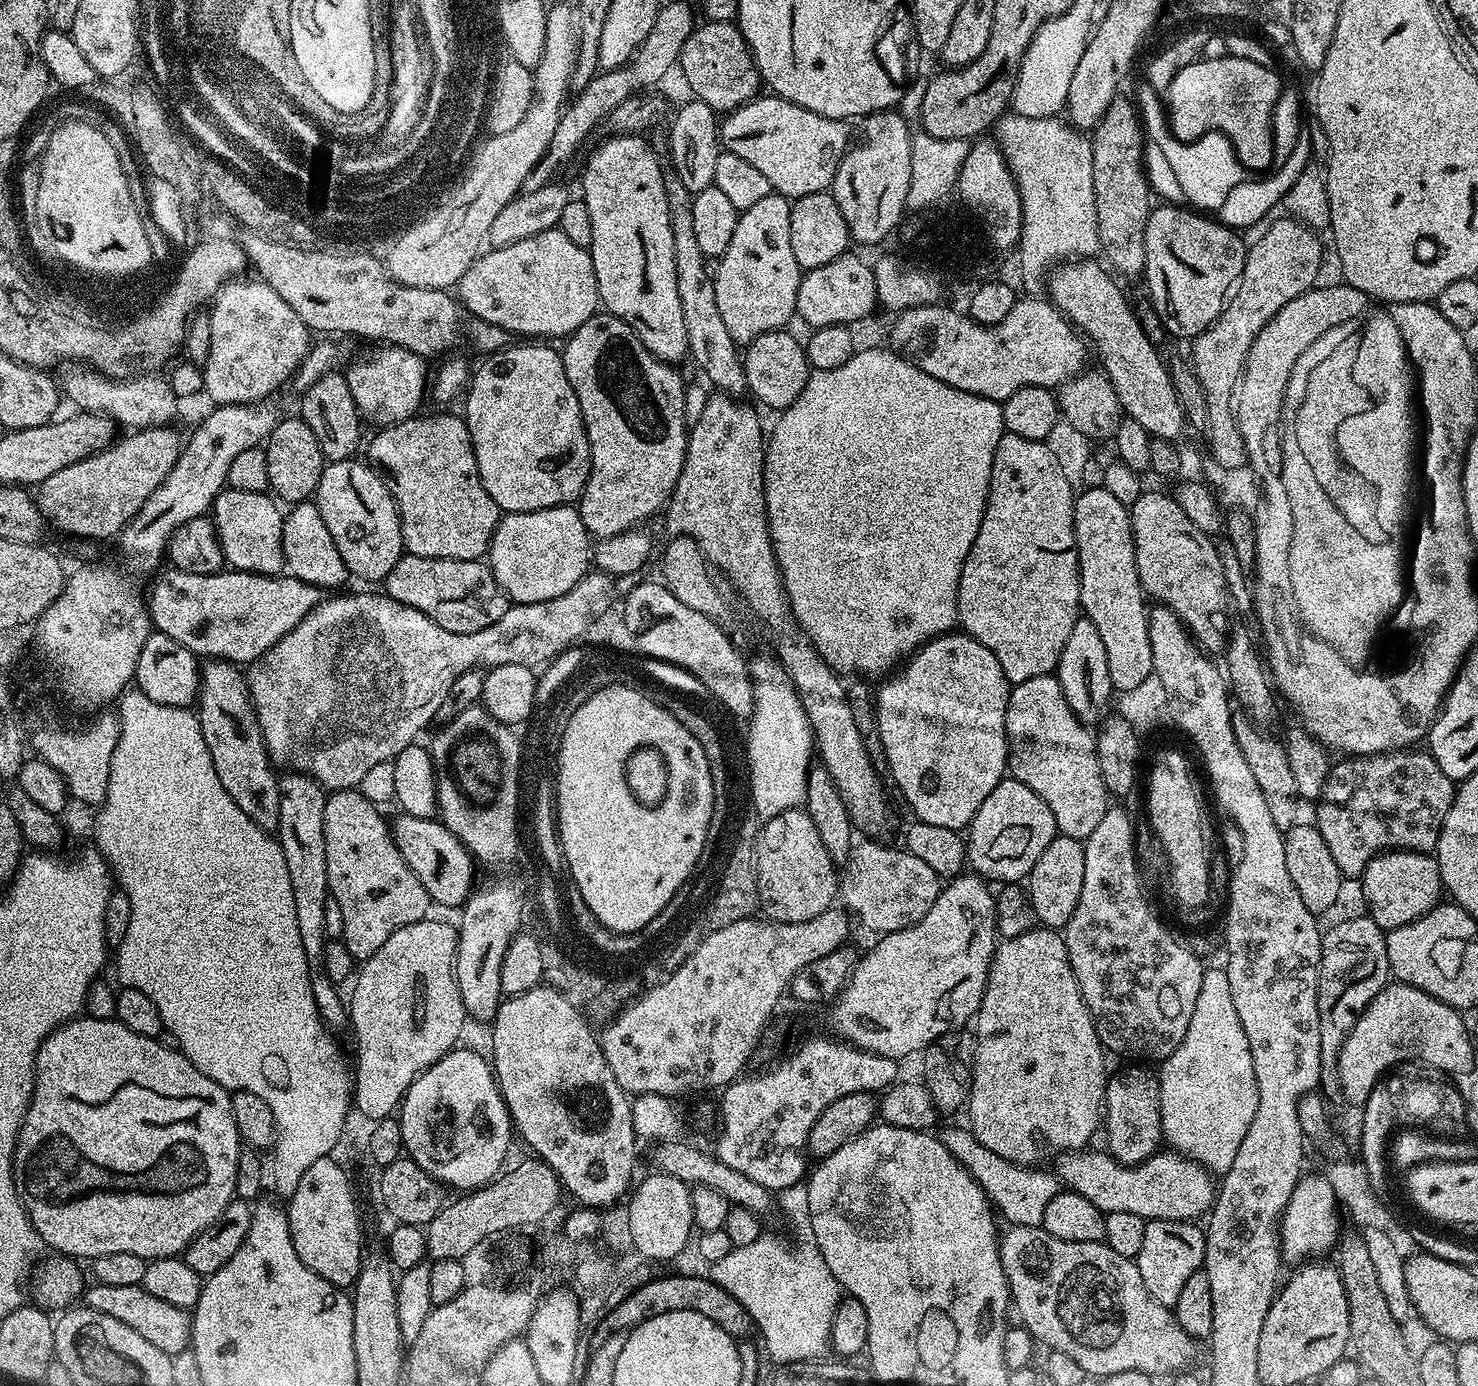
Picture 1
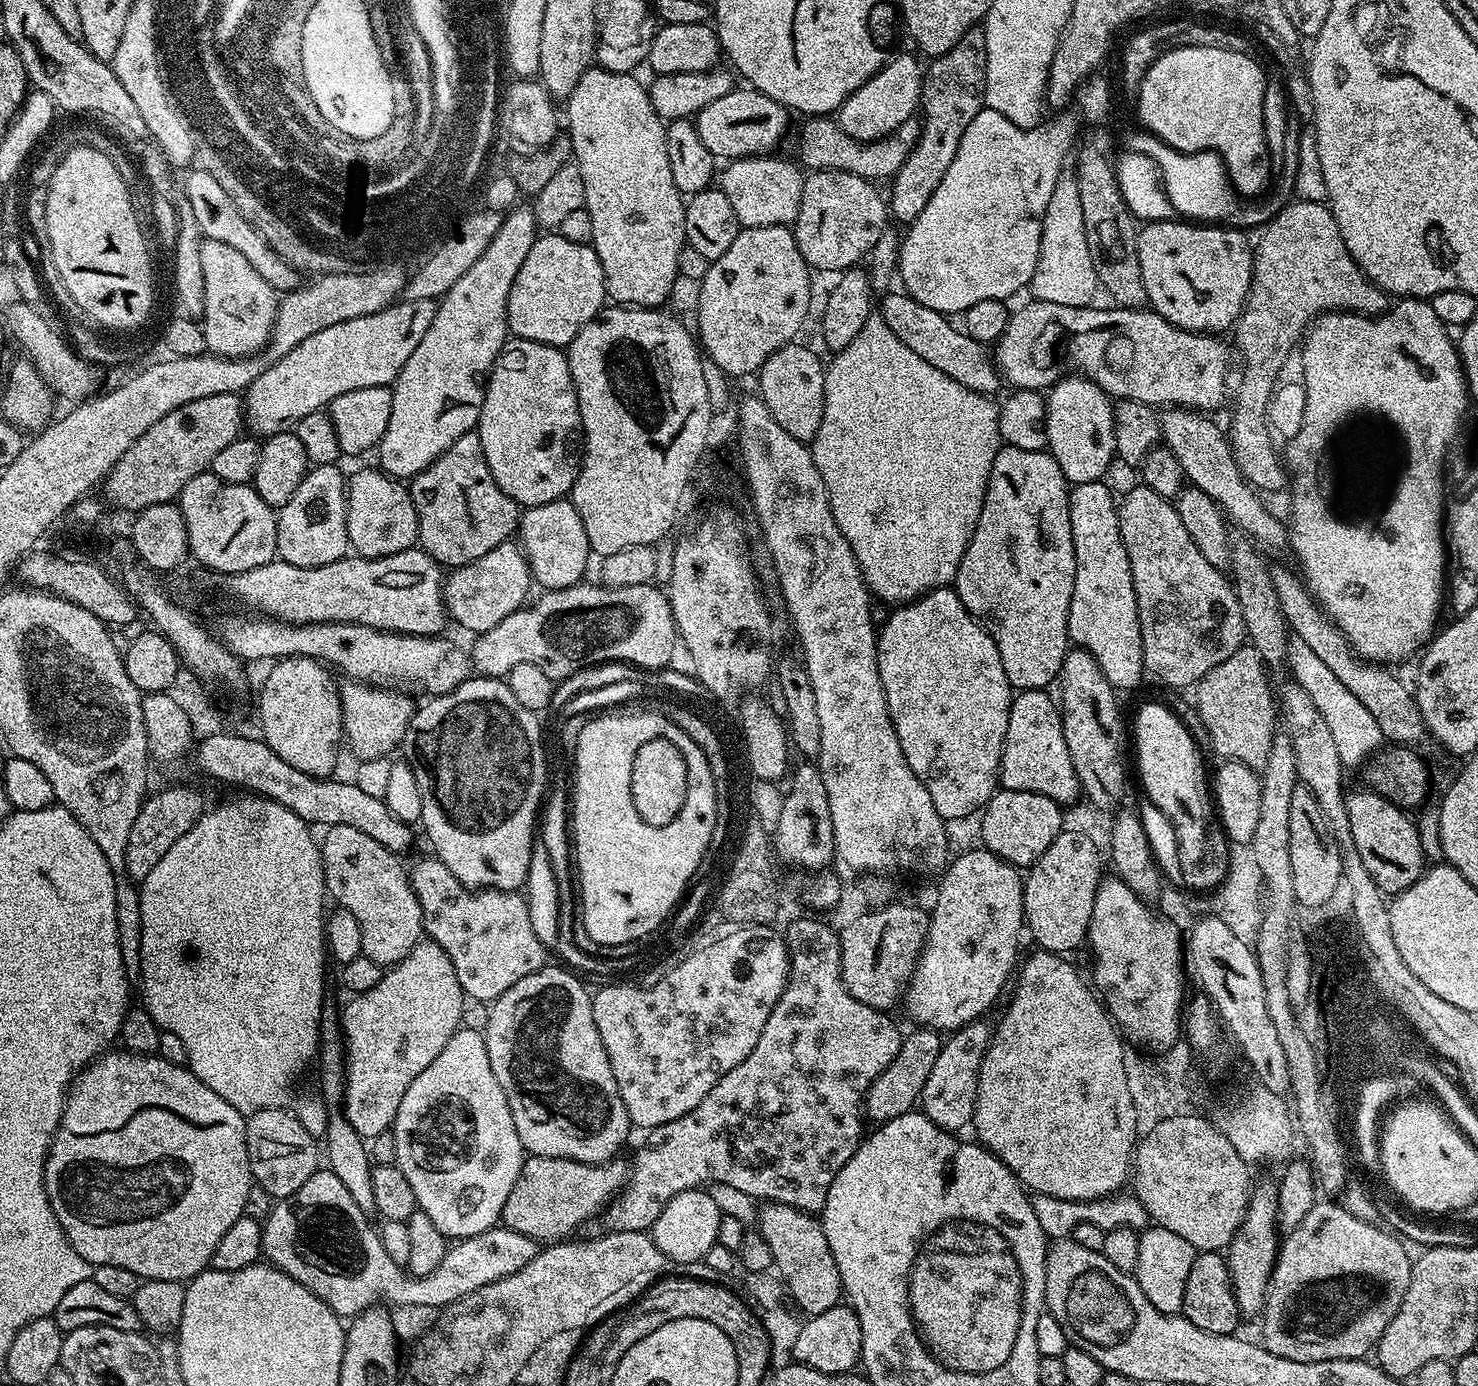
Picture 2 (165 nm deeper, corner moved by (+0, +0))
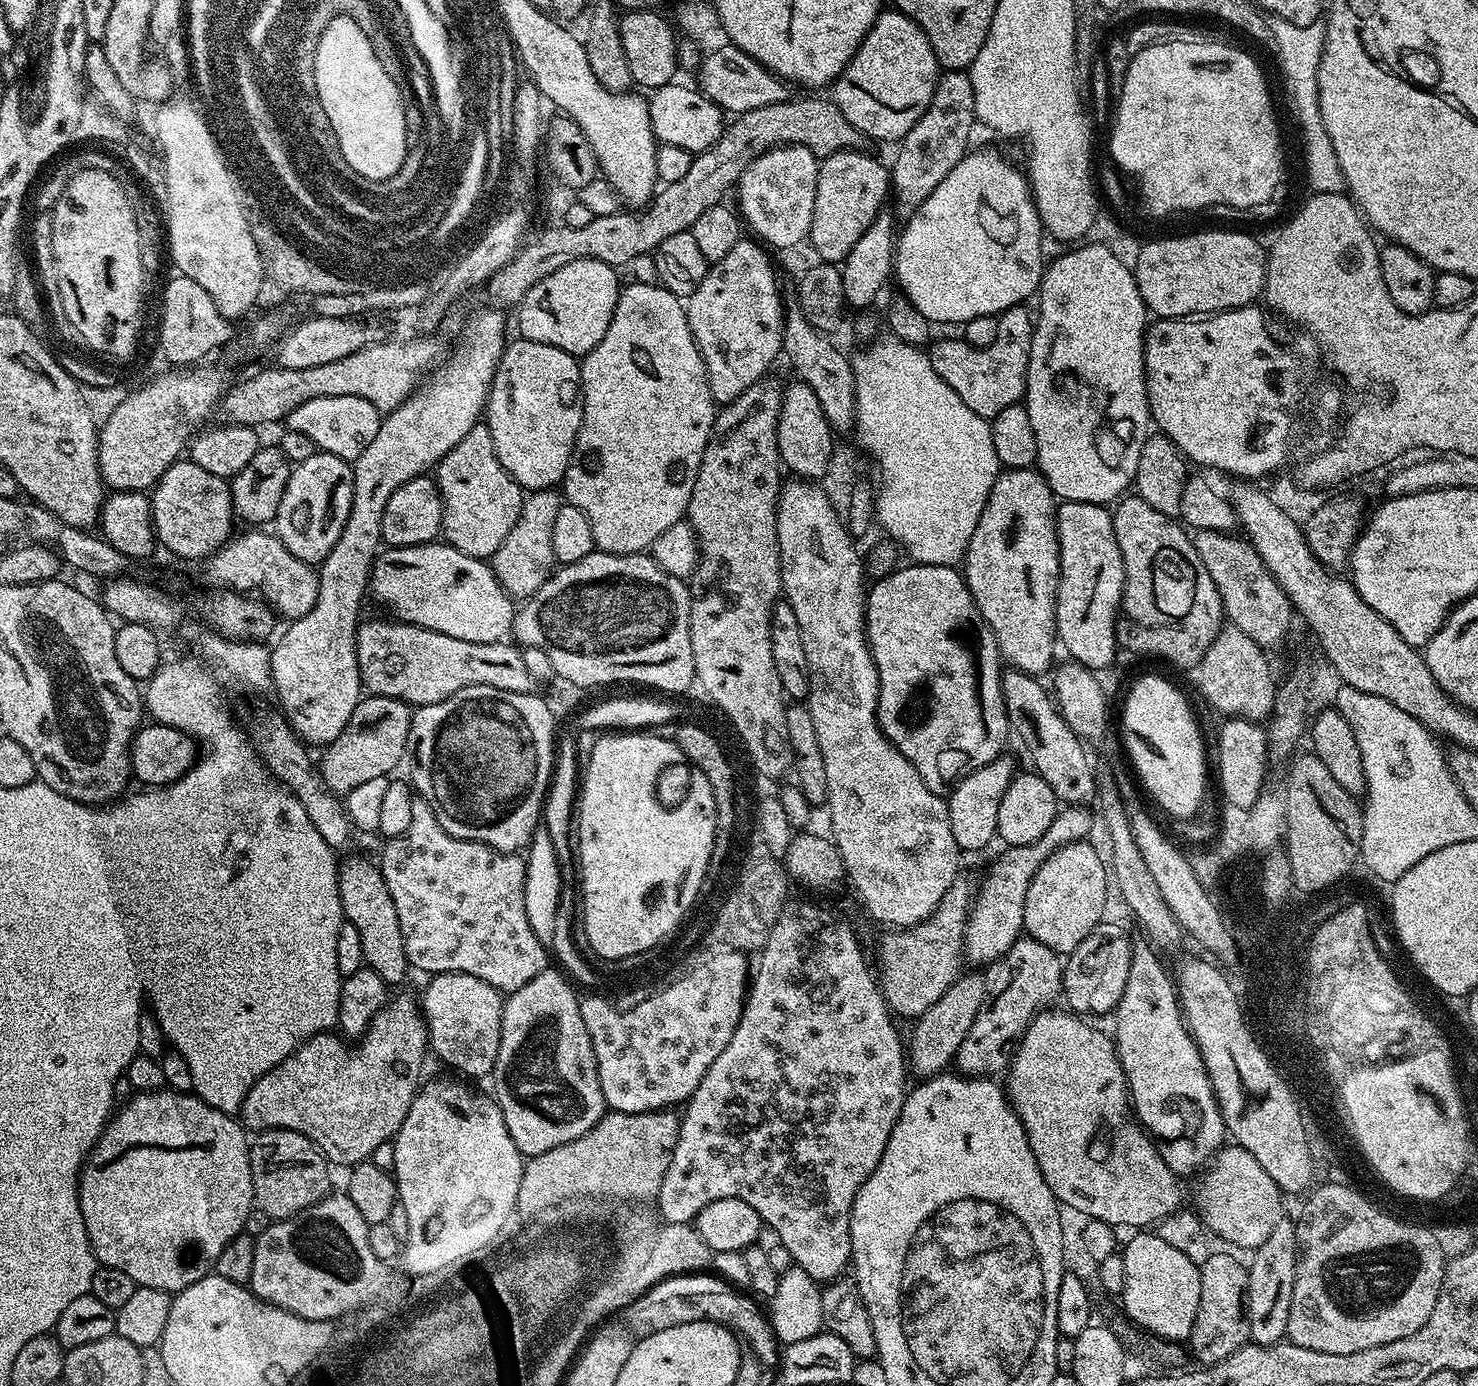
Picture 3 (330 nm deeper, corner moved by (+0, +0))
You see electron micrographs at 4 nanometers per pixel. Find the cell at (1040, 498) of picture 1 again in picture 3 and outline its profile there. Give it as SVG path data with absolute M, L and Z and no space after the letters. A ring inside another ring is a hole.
M1035 467L1009 468L1001 471L1000 477L994 482L994 486L990 490L990 498L986 498L986 506L982 510L982 518L978 518L978 526L974 526L974 534L970 538L962 561L963 578L968 584L970 594L978 606L982 618L987 622L994 634L996 645L1000 648L1001 657L1013 669L1037 678L1043 677L1042 674L1048 667L1050 667L1049 669L1053 667L1052 655L1058 652L1058 637L1056 635L1056 587L1060 581L1060 543L1058 542L1058 534L1056 533L1057 507L1057 497L1053 496L1050 486Z

